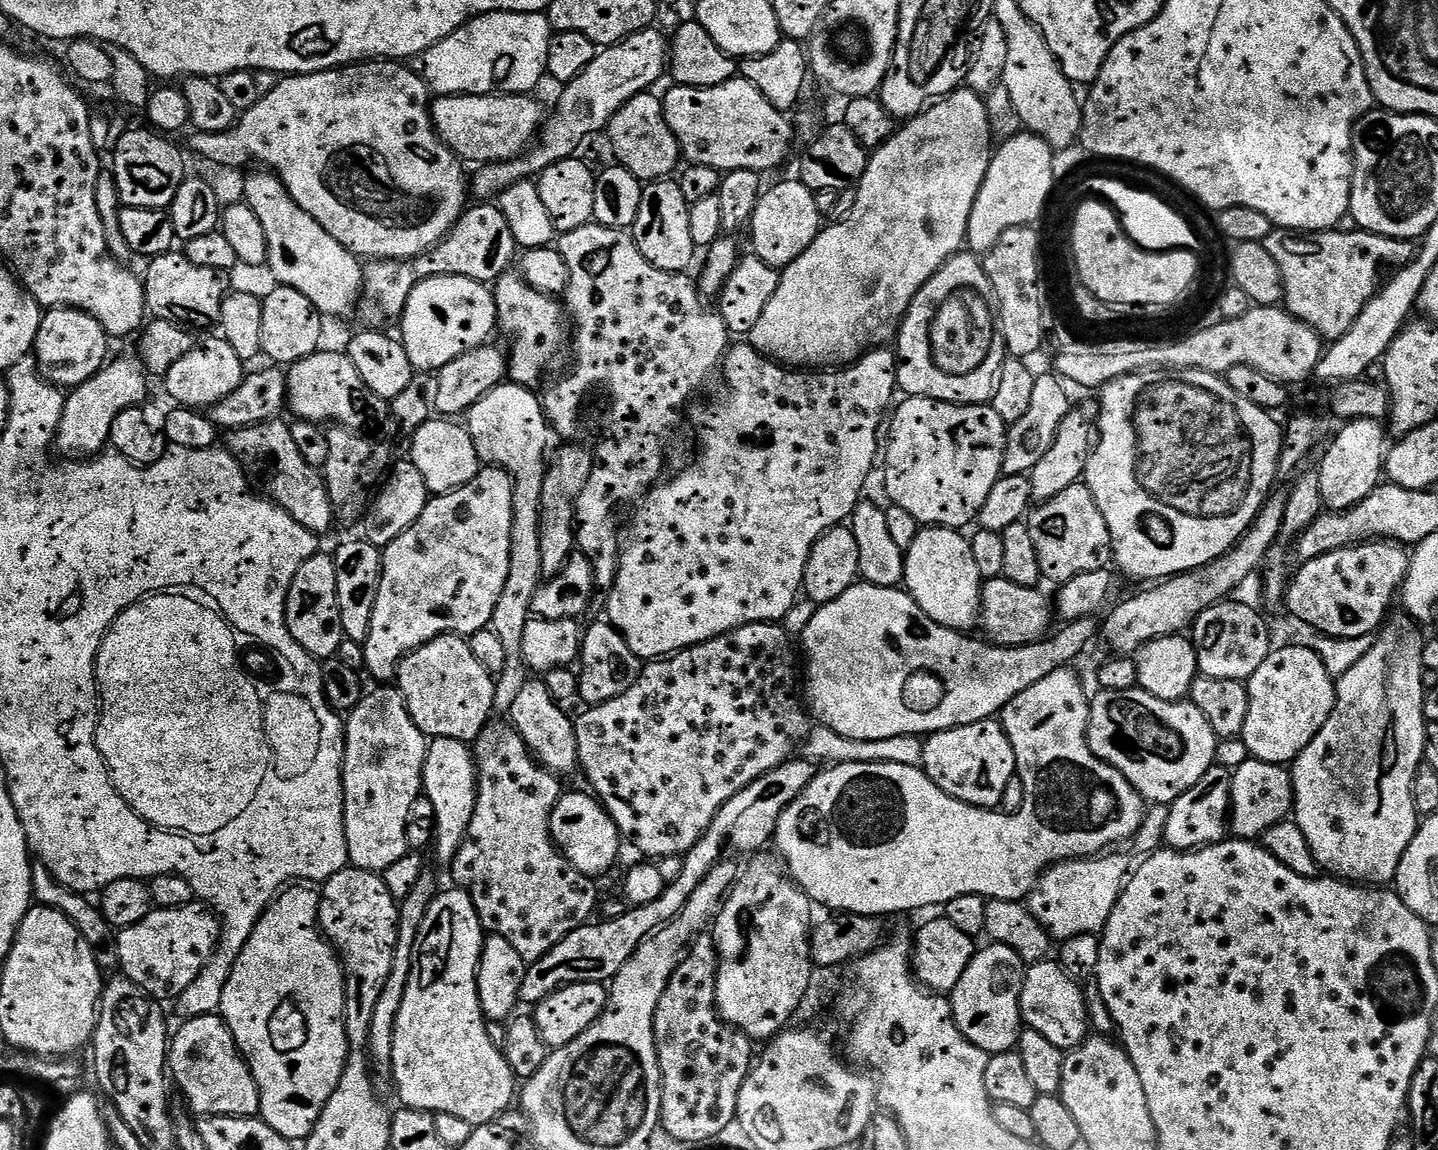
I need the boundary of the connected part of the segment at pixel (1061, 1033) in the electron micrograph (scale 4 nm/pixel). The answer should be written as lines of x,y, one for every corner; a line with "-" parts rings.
1054,960
1040,961
1025,969
1023,990
1020,994
1021,1021
1043,1034
1054,1046
1065,1052
1083,1044
1088,1033
1086,1002
1080,990
1081,985
1066,975
1059,963

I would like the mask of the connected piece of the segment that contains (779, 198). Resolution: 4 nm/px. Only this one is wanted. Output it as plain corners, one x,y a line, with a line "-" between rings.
799,178
784,180
781,184
774,185
769,192
767,189
760,197
758,206
754,210
750,221
750,229
752,228
751,251
759,260
766,262
772,268
783,270
796,261
814,242
814,238
822,231
820,220
822,220
822,214
816,205
816,193
810,191

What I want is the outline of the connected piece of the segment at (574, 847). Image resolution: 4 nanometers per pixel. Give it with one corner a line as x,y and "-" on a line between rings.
565,791
550,814
552,843
584,876
600,878
616,864
620,856
622,837
610,814
595,795

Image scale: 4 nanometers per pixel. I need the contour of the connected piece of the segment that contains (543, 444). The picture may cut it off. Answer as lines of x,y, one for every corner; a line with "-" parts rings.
505,382
478,398
478,402
468,408
466,427
470,438
474,438
474,450
478,450
481,465
501,468
508,473
513,483
510,574
506,574
506,586
502,586
502,595
498,597
498,606
494,606
490,625
506,650
506,666
495,677
494,709
497,713
508,714
511,713
514,701
518,699
518,693
528,676
522,654
522,634
526,632
532,616
534,594
542,583
540,507
546,457
549,455
550,425
544,417
540,396
533,389

